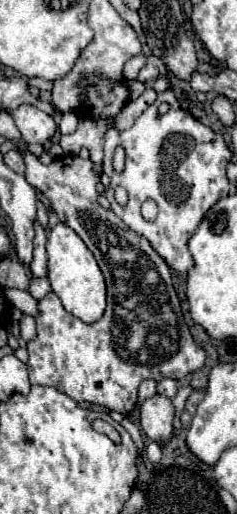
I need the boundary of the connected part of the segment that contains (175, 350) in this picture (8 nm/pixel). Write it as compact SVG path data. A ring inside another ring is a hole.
M27 143L19 145L17 151L21 153L27 173L25 179L39 189L53 205L57 217L61 223L71 227L83 241L85 245L93 251L103 275L107 277L107 309L105 315L93 323L85 325L79 319L71 317L59 297L51 291L47 293L39 303L39 315L35 317L37 321L37 335L27 343L27 369L29 369L29 379L31 385L51 385L63 393L67 393L75 401L87 401L87 403L97 403L103 407L109 407L121 415L129 415L137 403L137 387L145 379L183 379L185 375L197 371L205 363L205 351L193 341L181 307L179 307L179 297L173 289L171 283L171 271L169 265L163 261L163 257L151 247L151 243L143 237L131 231L111 209L103 209L97 203L97 181L99 177L93 173L93 165L89 159L81 157L57 157L53 163L43 165L39 157L35 157L29 149Z

